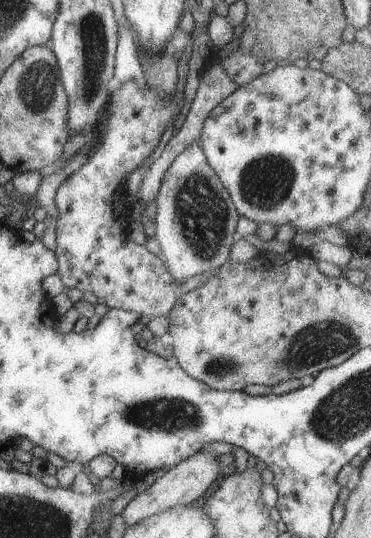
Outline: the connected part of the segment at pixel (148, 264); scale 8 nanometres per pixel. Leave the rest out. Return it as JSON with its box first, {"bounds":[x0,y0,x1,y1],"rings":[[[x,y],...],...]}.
{"bounds":[53,79,184,318],"rings":[[[131,79],[125,81],[118,91],[111,92],[108,107],[101,118],[99,144],[95,148],[90,147],[87,162],[69,175],[56,192],[56,248],[53,251],[58,262],[57,273],[65,288],[78,288],[83,292],[89,290],[97,296],[99,305],[108,306],[109,309],[134,310],[140,316],[151,318],[169,316],[179,296],[178,285],[158,255],[150,253],[145,245],[139,245],[131,239],[129,212],[125,210],[125,204],[115,204],[111,199],[126,198],[125,178],[153,154],[167,126],[171,122],[179,122],[184,112],[184,94],[181,96],[176,90],[170,95],[161,96],[153,87]]]}

